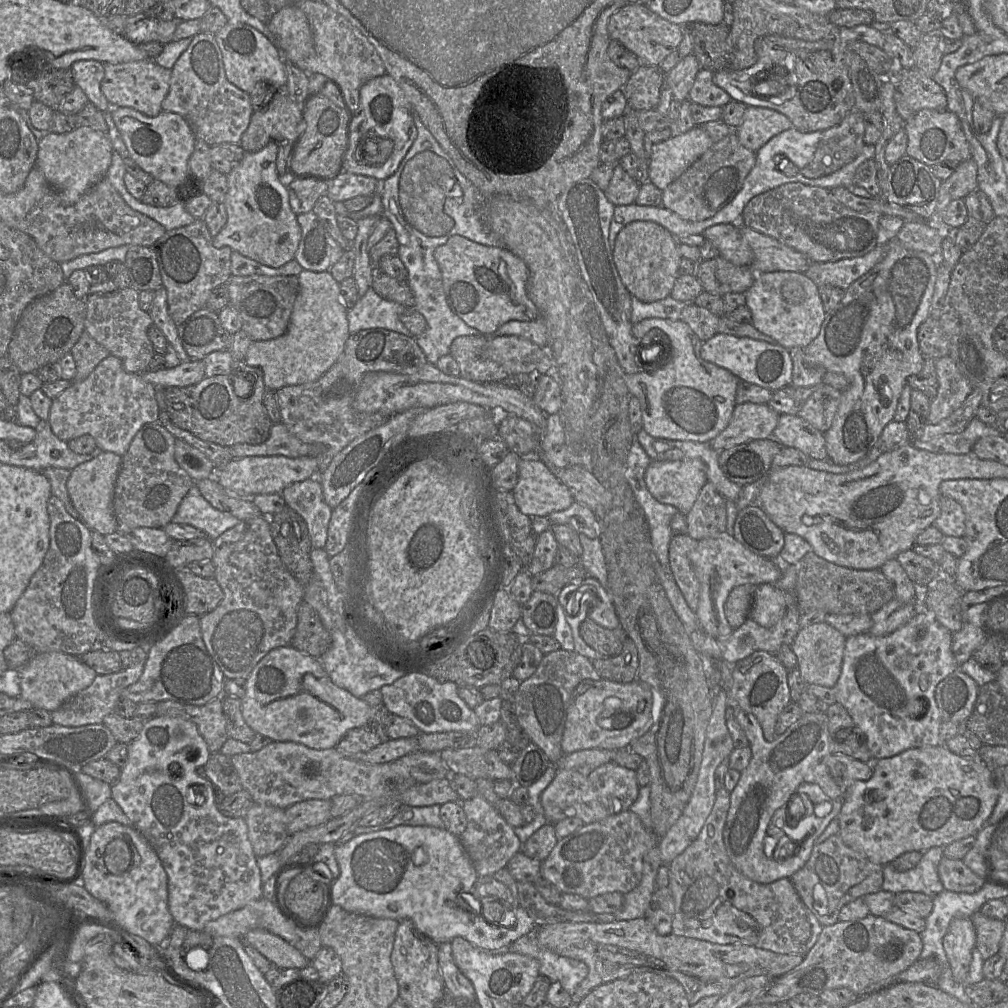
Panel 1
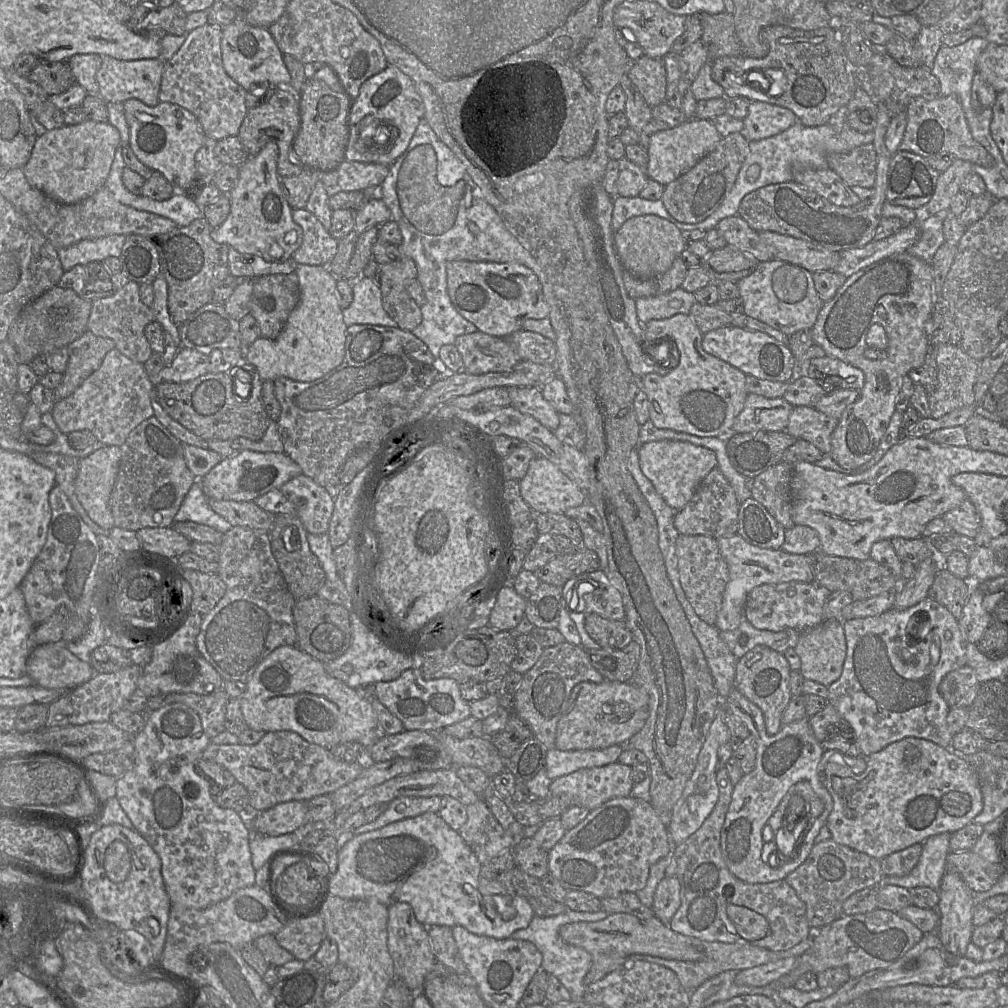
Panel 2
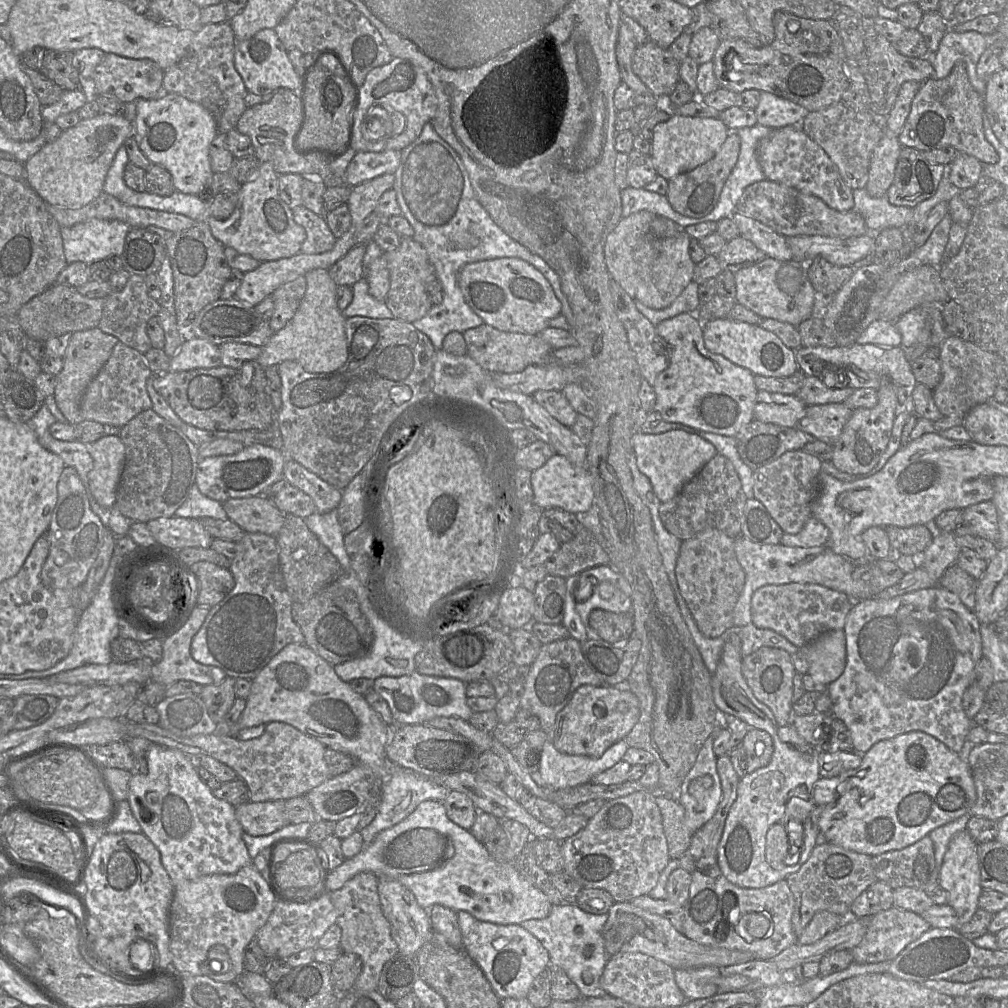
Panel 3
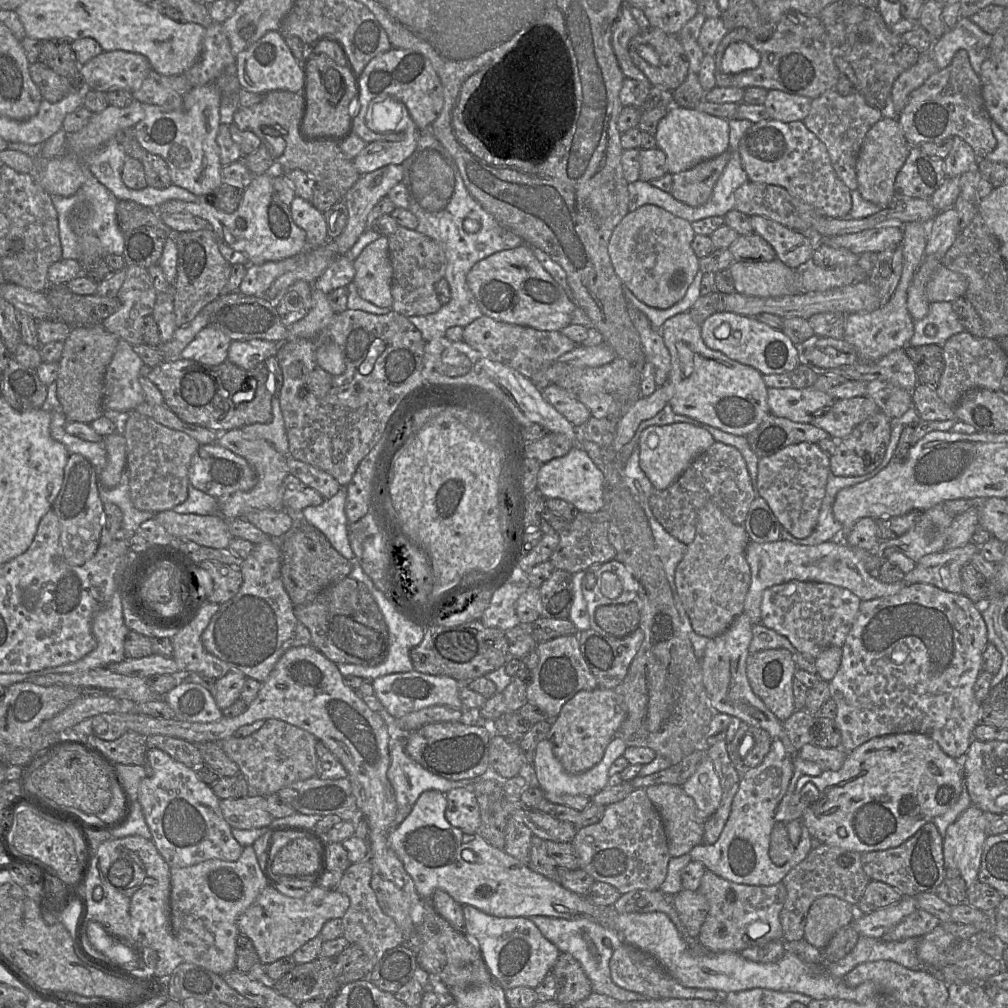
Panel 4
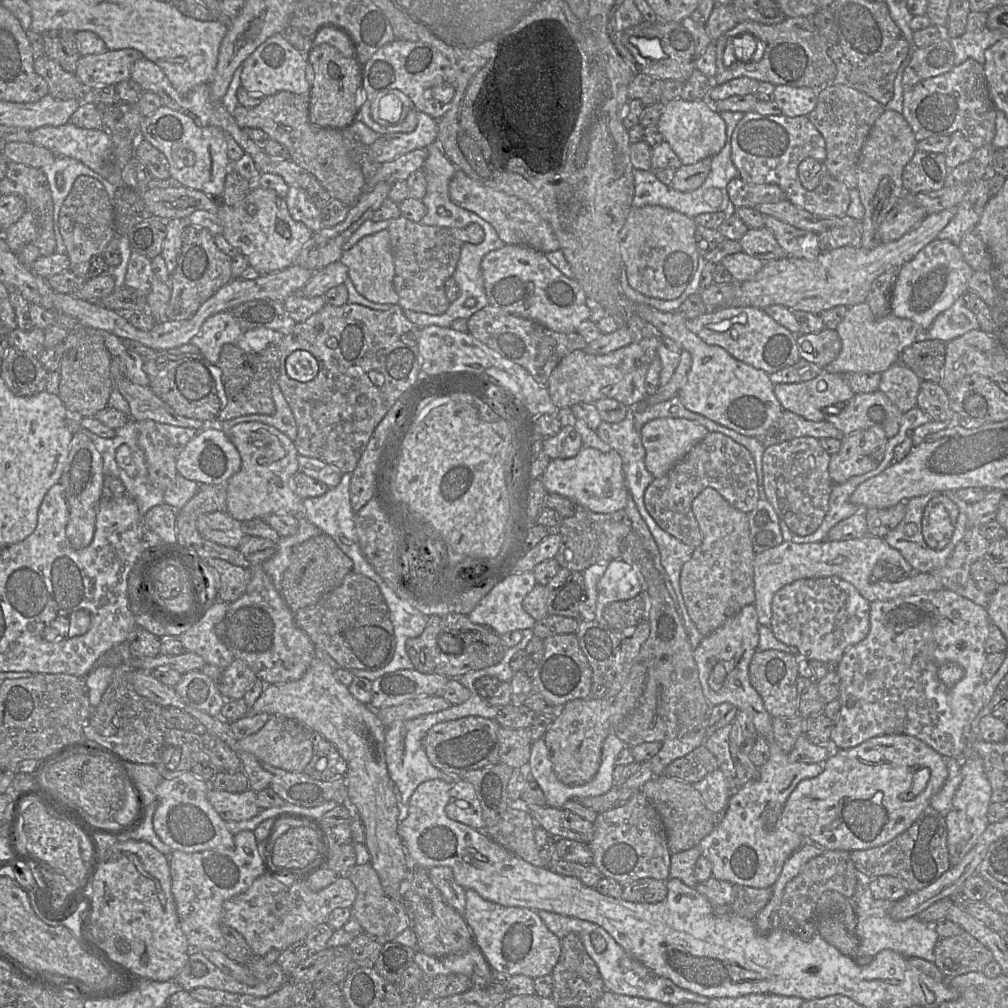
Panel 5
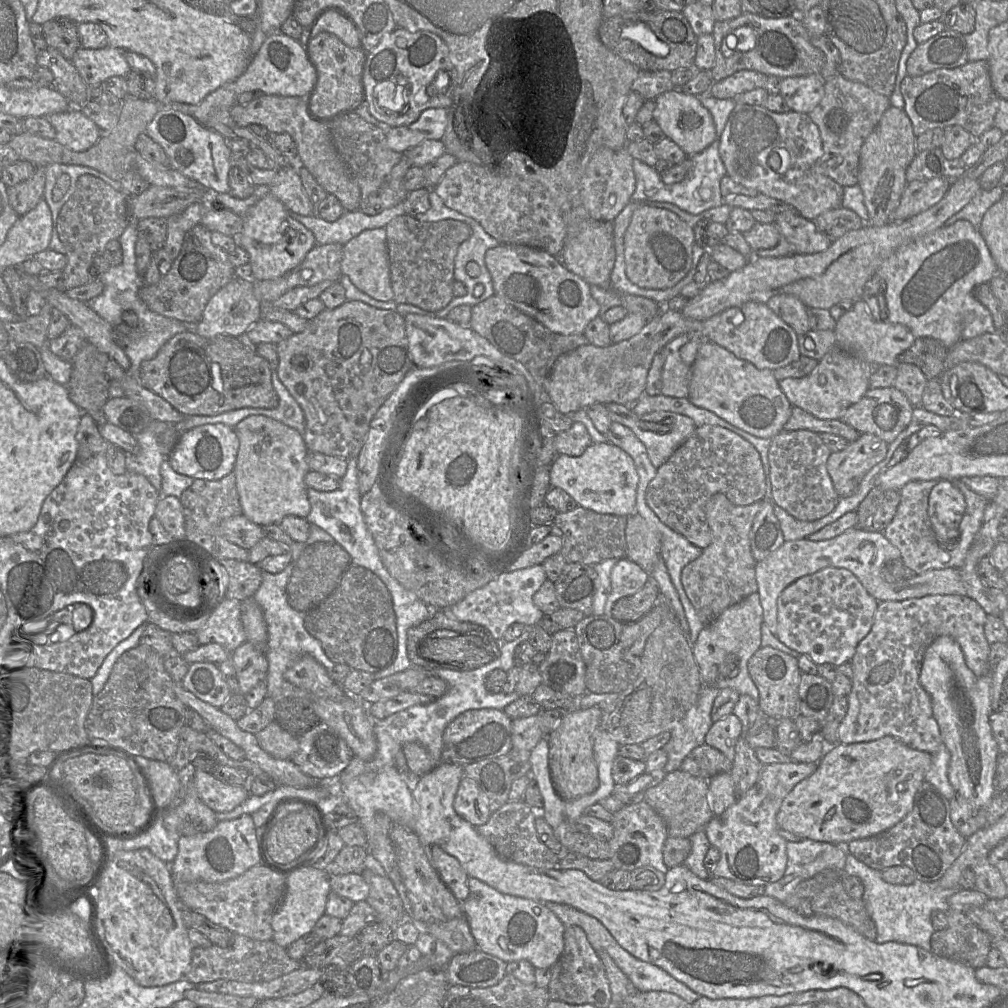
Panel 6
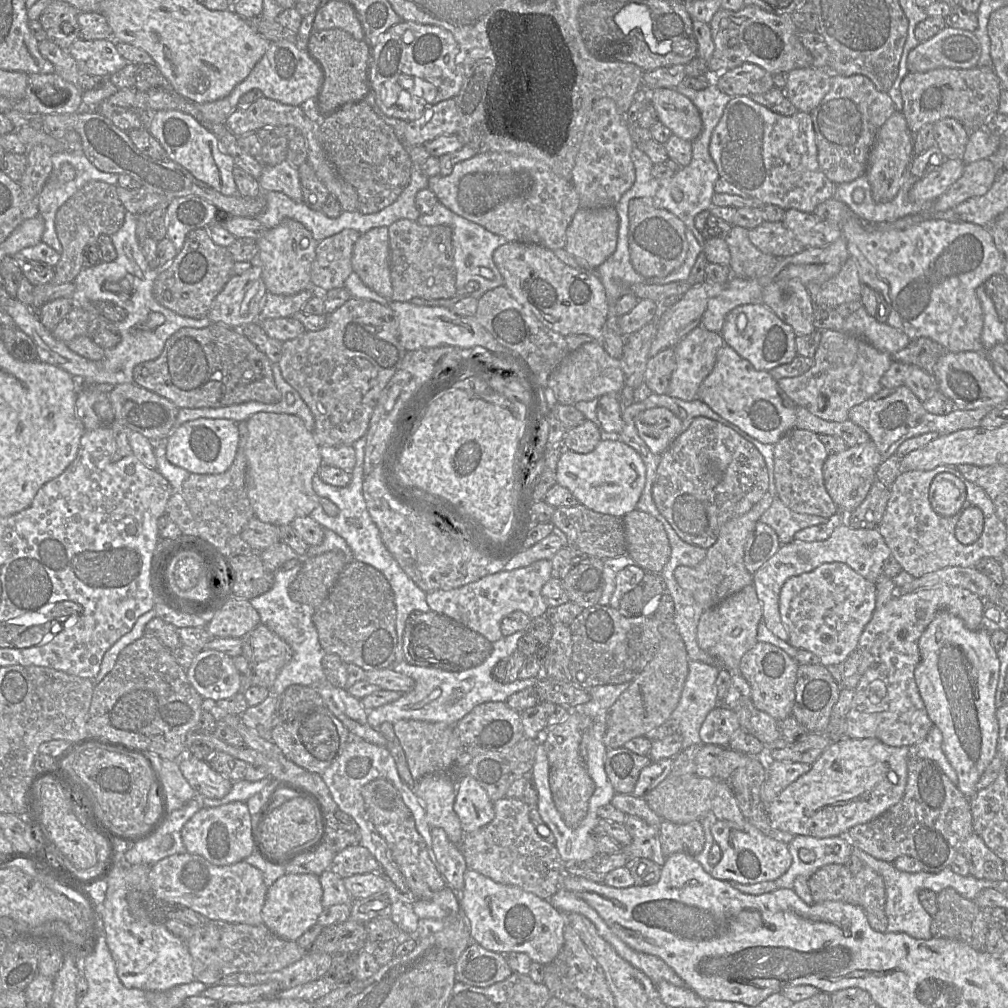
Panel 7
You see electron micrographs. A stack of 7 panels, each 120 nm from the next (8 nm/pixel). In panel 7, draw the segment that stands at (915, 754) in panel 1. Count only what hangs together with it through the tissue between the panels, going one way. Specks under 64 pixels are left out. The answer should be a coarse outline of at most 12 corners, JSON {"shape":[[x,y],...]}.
{"shape":[[832,742],[765,806],[794,836],[846,836],[902,799],[909,747]]}

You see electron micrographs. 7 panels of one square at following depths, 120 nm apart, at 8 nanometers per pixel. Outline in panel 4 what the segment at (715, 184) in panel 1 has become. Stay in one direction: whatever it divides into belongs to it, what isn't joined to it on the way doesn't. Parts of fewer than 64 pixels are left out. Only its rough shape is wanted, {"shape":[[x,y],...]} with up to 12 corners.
{"shape":[[728,149],[673,174],[671,195],[704,205],[730,157]]}

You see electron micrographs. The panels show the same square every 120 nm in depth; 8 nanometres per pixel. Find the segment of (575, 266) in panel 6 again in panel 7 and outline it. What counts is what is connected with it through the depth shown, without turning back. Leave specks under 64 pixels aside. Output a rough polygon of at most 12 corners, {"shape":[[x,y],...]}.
{"shape":[[615,206],[580,208],[566,251],[596,270],[616,250]]}

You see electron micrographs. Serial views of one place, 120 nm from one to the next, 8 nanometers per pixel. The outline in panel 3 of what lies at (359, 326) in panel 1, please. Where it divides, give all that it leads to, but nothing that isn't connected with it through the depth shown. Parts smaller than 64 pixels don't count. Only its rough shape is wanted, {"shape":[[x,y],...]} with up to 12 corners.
{"shape":[[361,278],[352,286],[345,318],[394,318],[384,301],[369,292]]}

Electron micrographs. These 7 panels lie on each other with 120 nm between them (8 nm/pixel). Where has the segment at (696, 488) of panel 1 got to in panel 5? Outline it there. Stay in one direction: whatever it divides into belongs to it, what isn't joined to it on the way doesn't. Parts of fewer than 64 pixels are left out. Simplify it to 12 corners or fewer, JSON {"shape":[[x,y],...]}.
{"shape":[[684,418],[640,430],[645,466],[665,476],[709,431]]}

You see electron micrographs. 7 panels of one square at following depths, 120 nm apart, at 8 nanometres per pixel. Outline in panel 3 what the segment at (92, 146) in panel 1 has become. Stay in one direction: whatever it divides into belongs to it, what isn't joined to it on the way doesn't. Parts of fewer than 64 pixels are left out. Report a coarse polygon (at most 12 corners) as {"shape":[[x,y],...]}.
{"shape":[[80,120],[24,163],[51,205],[85,206],[103,192],[134,124]]}

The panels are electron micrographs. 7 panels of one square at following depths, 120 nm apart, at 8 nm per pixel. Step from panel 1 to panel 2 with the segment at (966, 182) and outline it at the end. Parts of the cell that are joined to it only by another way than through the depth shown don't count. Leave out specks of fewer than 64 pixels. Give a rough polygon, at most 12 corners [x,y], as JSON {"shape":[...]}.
{"shape":[[957,158],[940,173],[931,200],[916,220],[949,212],[971,162]]}

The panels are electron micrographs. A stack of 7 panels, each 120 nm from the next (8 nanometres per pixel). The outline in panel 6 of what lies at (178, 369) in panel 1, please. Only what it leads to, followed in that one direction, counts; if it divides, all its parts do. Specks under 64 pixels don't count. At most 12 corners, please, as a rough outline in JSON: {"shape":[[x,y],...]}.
{"shape":[[234,277],[194,330],[241,336],[260,320],[253,281]]}

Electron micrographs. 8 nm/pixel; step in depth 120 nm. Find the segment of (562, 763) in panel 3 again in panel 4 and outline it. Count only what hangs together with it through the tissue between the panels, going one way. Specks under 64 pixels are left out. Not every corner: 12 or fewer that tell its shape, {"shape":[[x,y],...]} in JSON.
{"shape":[[616,735],[591,769],[568,773],[545,738],[533,767],[539,787],[554,794],[593,797],[612,778],[609,768],[627,745]]}

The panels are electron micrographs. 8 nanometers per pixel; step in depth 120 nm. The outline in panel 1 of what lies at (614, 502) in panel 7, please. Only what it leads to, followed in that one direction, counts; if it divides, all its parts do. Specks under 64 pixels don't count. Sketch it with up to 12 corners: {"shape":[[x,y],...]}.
{"shape":[[539,457],[520,458],[512,493],[529,517],[575,502]]}

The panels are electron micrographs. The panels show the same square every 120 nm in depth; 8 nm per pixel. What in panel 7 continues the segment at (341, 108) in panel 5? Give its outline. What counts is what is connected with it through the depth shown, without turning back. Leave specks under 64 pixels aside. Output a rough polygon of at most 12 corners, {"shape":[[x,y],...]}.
{"shape":[[334,28],[308,42],[324,85],[326,117],[369,92],[371,45]]}

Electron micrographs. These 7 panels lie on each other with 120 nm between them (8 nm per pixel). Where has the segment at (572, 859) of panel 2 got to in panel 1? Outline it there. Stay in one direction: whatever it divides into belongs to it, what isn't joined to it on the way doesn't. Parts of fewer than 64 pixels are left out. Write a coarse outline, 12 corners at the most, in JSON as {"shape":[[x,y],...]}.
{"shape":[[626,810],[558,840],[541,877],[587,900],[639,884],[657,835]]}

